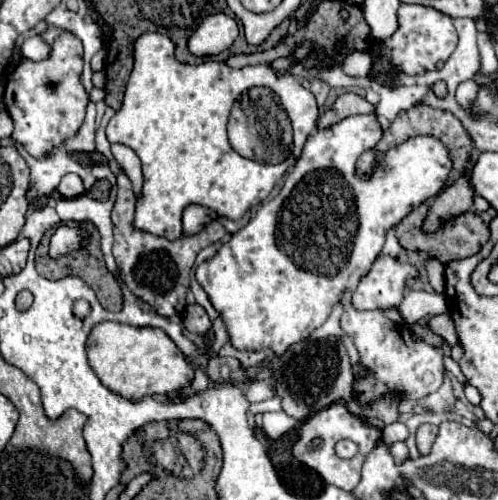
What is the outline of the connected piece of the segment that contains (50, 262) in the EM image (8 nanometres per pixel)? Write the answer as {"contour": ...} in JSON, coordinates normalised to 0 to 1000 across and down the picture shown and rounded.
{"contour":[[[195,456],[187,464],[179,464],[183,472],[183,488],[179,496],[171,500],[155,500],[155,504],[143,504],[135,512],[122,512],[122,516],[98,516],[94,512],[94,492],[98,492],[98,476],[90,472],[82,484],[78,484],[78,496],[74,496],[74,512],[70,512],[70,528],[74,528],[74,544],[82,552],[94,552],[94,556],[131,556],[131,552],[159,552],[167,556],[199,592],[199,604],[211,620],[223,620],[223,624],[239,624],[247,616],[247,588],[243,588],[243,572],[239,564],[227,556],[227,548],[211,536],[211,524],[207,524],[207,508],[203,508],[203,488],[199,488],[199,464]]]}

